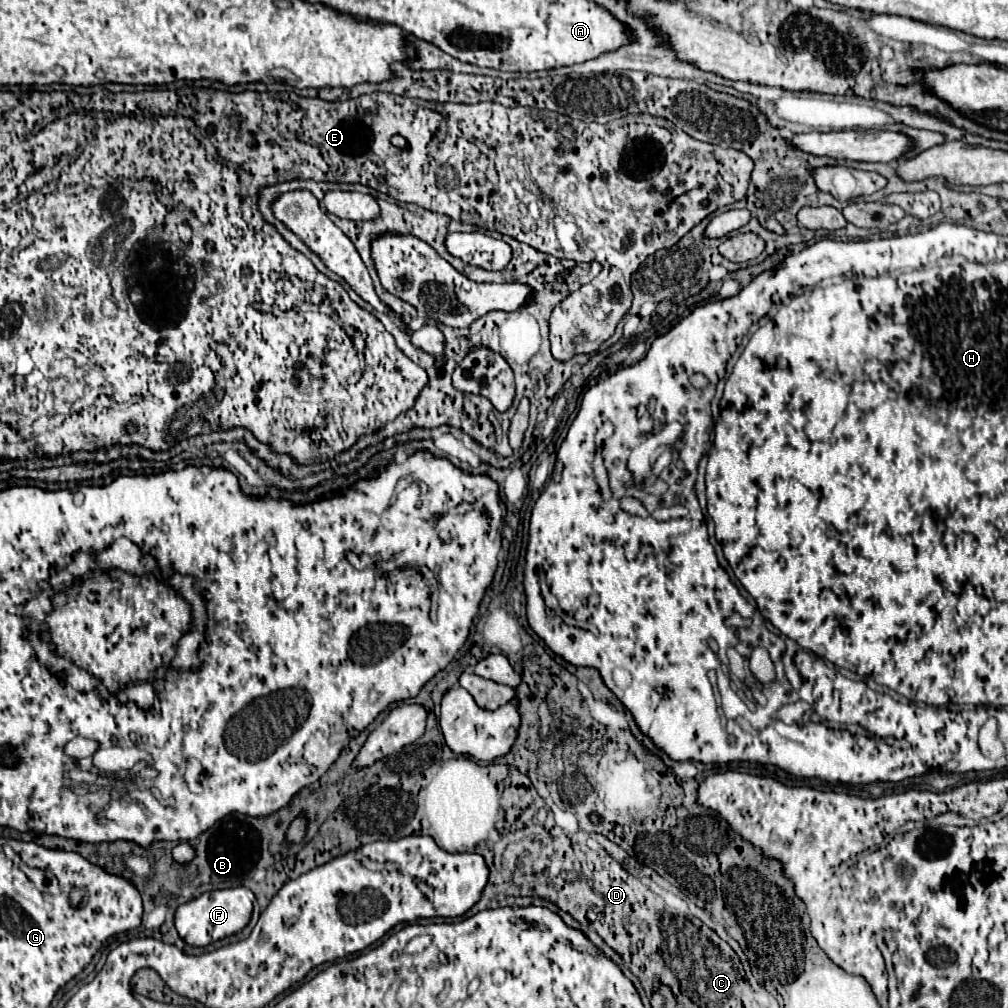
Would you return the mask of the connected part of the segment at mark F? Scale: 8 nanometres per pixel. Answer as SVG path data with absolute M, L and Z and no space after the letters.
M231 887L231 889L217 889L211 893L203 893L197 899L191 899L177 907L175 913L175 927L179 937L189 943L191 947L205 947L213 941L239 933L251 919L255 895L247 887Z

